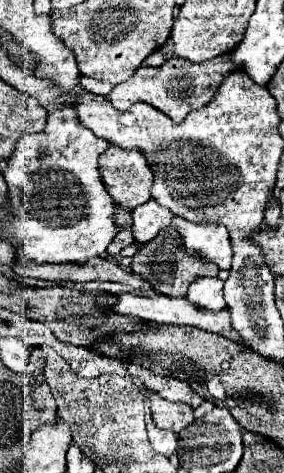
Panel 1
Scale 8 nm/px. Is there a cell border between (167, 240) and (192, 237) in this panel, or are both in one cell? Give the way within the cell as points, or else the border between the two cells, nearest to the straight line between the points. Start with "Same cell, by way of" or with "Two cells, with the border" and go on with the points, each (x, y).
Two cells, with the border (160, 232), (173, 228), (181, 236), (183, 247), (187, 253), (216, 264), (220, 270)

